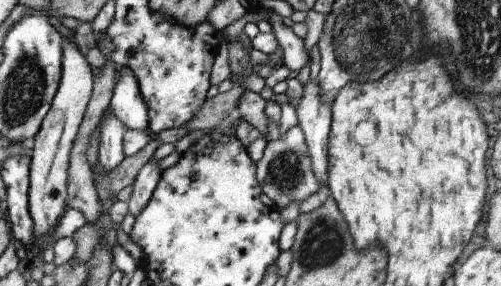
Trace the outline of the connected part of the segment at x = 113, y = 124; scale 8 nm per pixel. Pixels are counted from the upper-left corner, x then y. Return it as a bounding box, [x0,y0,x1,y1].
[93,108,127,174]

